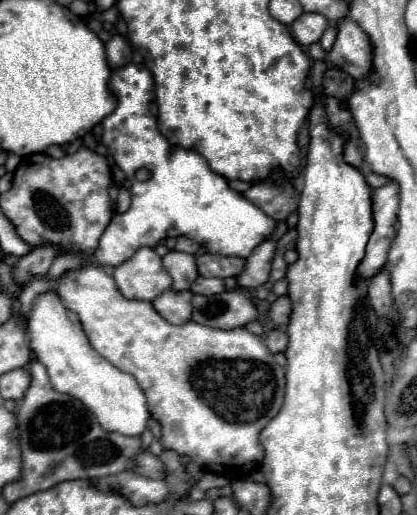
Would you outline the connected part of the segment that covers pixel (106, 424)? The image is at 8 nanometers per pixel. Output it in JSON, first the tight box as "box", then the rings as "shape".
{"box":[25,291,151,437],"shape":[[[45,291],[33,301],[25,323],[25,337],[35,361],[41,361],[47,367],[53,389],[77,397],[97,415],[99,425],[105,431],[115,431],[129,437],[143,433],[151,417],[143,389],[137,385],[133,375],[119,371],[91,347],[79,317],[61,303],[55,291]]]}

